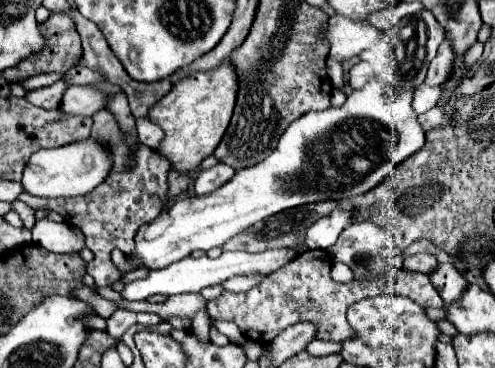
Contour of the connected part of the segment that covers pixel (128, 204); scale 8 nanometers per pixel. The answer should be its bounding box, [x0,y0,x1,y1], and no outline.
[18,110,170,286]

